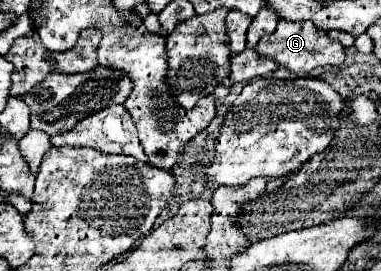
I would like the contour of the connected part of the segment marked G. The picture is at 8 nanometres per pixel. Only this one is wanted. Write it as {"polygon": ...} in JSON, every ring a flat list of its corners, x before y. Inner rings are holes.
{"polygon":[[279,19,277,29,271,35,265,35,263,39,259,39,255,49,259,57,271,59,279,63,279,67,285,67,287,71,293,71,299,75,307,75,315,67,325,67,325,65,339,67,345,63,345,47,337,39,329,37,327,31,319,31,313,23,307,23,307,21,287,23,287,19]]}

